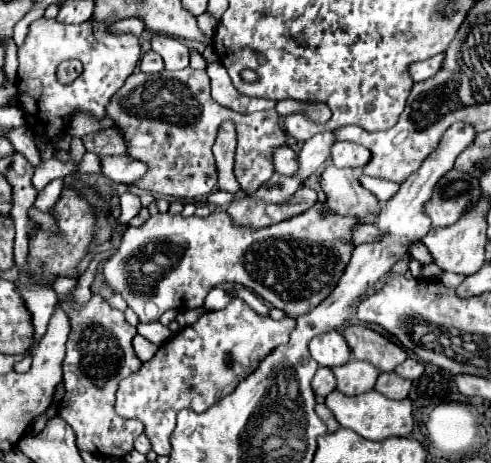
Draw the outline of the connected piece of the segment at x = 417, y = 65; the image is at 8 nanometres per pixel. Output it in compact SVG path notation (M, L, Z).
M437 54L437 56L429 58L429 60L413 62L413 64L409 66L409 76L411 76L411 80L413 80L413 82L421 82L421 80L431 78L433 74L437 74L441 62L443 62L443 54Z

